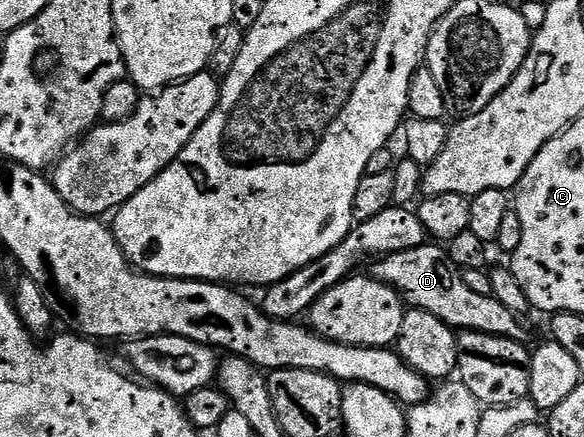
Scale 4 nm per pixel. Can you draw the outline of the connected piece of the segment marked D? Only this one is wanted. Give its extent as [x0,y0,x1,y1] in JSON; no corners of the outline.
[372,244,525,339]

